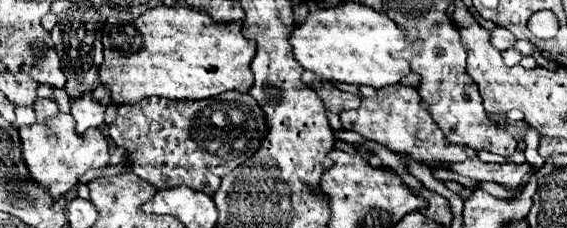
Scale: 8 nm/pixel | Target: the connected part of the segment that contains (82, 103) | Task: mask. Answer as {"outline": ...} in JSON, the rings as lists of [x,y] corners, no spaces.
{"outline":[[[90,93],[78,101],[72,101],[72,117],[76,119],[76,133],[82,137],[90,127],[104,125],[104,107],[90,97]]]}

